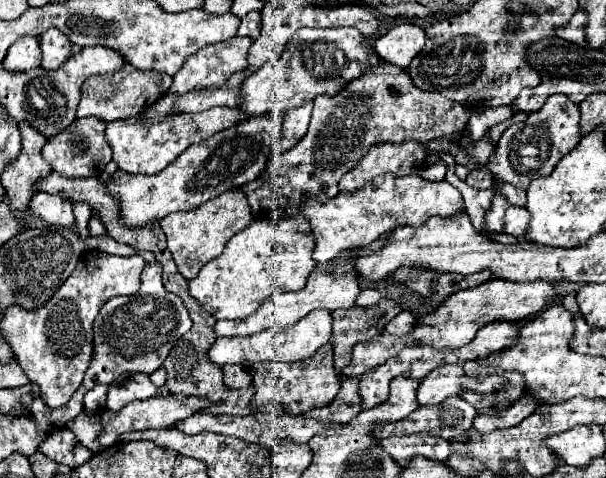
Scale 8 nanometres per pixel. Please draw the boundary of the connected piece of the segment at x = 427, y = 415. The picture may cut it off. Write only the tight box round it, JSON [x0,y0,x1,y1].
[373,397,477,439]

